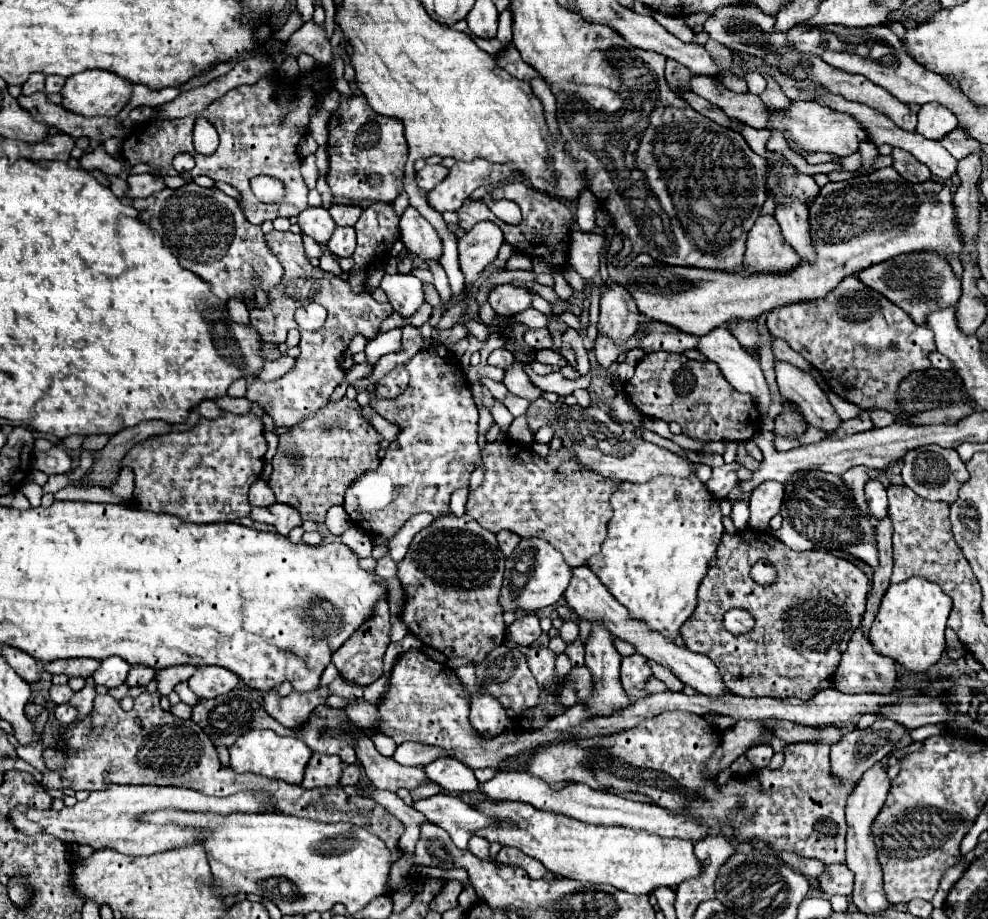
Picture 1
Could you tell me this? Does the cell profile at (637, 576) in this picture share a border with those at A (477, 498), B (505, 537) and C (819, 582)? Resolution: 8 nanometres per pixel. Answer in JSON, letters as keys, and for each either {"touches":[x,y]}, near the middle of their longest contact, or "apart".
{"A":{"touches":[607,523]},"B":"apart","C":{"touches":[700,584]}}

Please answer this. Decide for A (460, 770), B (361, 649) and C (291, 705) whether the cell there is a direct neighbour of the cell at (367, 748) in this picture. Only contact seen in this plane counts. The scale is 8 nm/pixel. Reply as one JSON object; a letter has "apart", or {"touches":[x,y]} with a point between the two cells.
{"A":{"touches":[425,773]},"B":"apart","C":"apart"}

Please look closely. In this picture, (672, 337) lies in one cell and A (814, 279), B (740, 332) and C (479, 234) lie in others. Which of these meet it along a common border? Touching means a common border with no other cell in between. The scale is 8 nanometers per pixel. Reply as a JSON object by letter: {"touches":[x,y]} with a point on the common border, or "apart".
{"A":{"touches":[676,327]},"B":"apart","C":"apart"}

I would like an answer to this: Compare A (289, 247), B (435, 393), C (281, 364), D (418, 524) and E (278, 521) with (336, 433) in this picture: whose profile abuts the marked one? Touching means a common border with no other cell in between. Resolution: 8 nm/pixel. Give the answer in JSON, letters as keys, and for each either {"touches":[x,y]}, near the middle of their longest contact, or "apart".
{"A":{"touches":[310,414]},"B":{"touches":[358,478]},"C":"apart","D":"apart","E":{"touches":[291,507]}}

